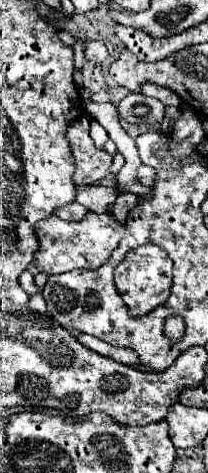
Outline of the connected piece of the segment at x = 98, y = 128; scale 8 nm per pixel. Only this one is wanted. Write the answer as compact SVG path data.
M93 120L93 122L91 122L91 138L95 140L95 144L97 144L99 148L103 148L103 144L109 140L107 132L103 130L103 126L101 126L97 120Z

